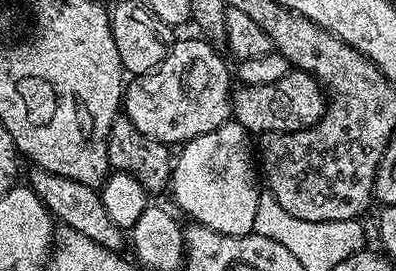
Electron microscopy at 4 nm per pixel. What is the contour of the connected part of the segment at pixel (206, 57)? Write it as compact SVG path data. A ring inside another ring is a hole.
M204 37L174 41L167 56L150 74L139 74L123 90L123 114L151 140L166 144L184 144L204 134L215 132L230 121L233 99L229 90L231 66L221 59L212 41Z

